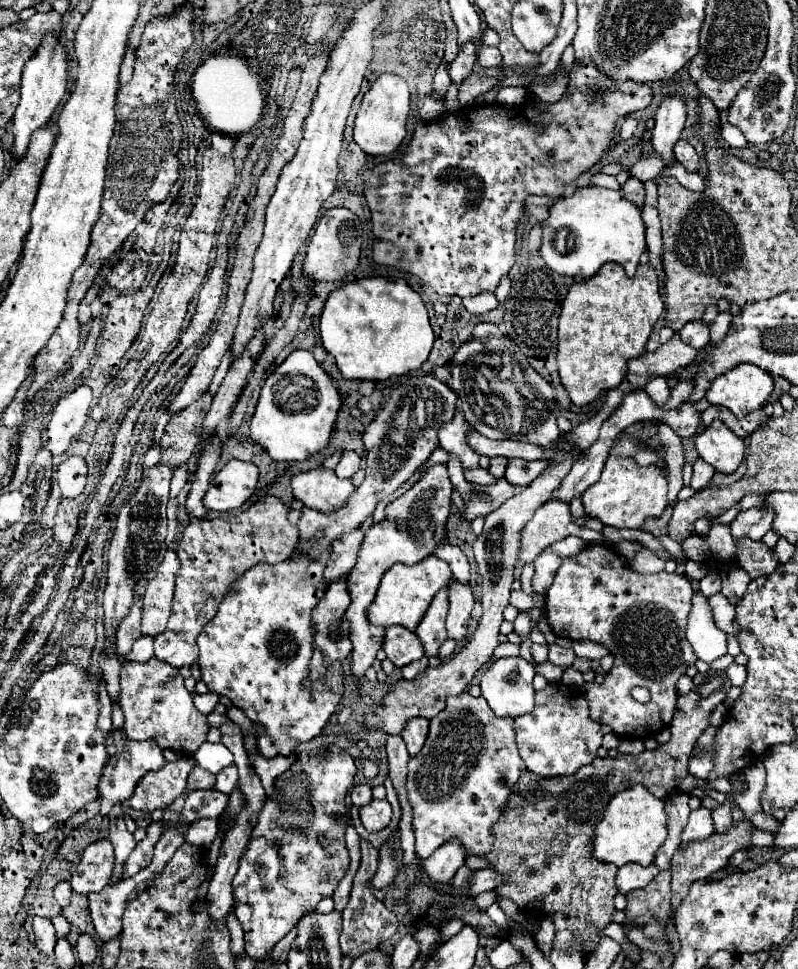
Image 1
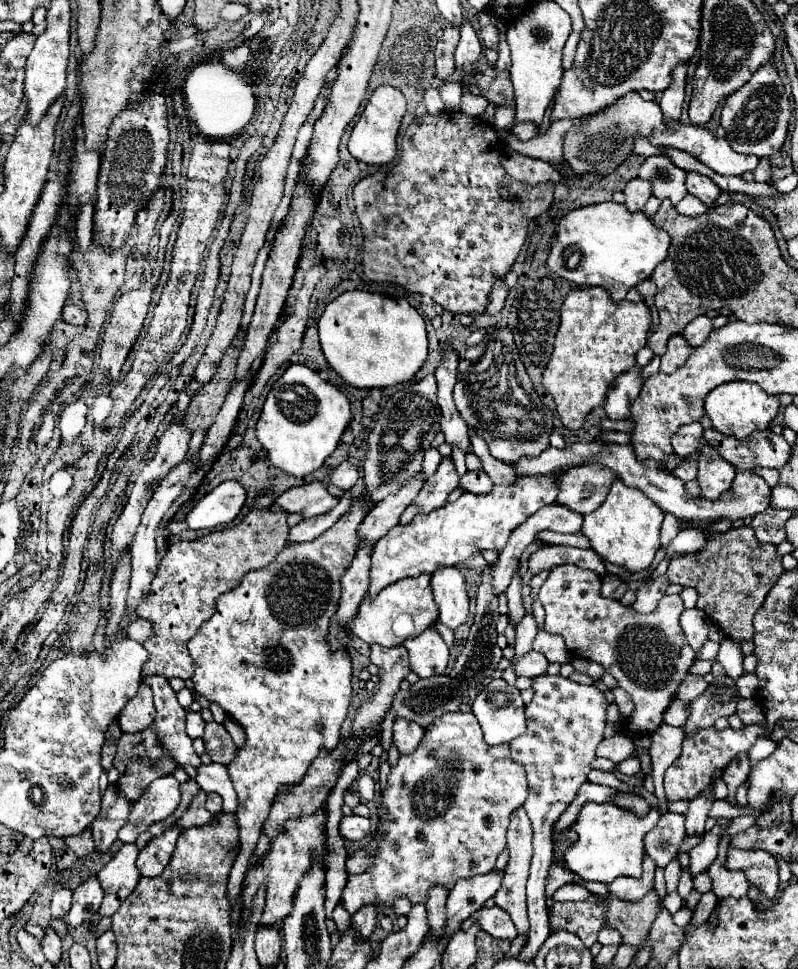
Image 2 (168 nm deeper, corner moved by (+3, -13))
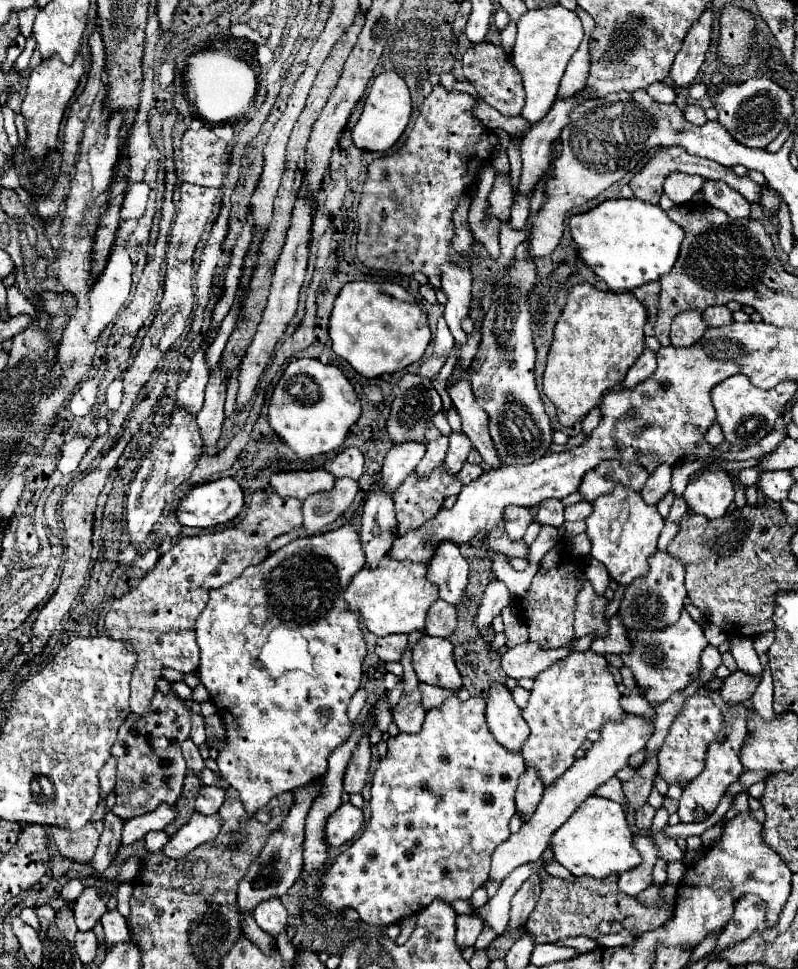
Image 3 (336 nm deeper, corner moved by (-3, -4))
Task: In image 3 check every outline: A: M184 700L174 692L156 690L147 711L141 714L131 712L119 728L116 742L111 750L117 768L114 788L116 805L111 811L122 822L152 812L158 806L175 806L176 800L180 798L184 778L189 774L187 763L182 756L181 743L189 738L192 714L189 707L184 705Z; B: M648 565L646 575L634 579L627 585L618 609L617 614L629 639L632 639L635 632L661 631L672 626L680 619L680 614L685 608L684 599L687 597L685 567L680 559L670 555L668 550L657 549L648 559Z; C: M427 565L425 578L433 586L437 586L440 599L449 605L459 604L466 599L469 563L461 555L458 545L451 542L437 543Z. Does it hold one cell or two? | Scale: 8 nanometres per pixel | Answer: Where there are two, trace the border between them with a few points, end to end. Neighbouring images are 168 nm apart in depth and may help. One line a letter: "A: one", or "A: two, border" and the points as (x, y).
A: one
B: one
C: one

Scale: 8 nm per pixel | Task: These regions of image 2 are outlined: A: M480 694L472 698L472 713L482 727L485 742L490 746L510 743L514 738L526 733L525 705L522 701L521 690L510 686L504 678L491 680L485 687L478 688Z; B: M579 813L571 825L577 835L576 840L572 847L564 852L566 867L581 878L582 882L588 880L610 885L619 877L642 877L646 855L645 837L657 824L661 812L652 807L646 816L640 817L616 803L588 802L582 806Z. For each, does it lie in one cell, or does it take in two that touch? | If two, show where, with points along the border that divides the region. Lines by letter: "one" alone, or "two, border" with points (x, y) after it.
A: one
B: one

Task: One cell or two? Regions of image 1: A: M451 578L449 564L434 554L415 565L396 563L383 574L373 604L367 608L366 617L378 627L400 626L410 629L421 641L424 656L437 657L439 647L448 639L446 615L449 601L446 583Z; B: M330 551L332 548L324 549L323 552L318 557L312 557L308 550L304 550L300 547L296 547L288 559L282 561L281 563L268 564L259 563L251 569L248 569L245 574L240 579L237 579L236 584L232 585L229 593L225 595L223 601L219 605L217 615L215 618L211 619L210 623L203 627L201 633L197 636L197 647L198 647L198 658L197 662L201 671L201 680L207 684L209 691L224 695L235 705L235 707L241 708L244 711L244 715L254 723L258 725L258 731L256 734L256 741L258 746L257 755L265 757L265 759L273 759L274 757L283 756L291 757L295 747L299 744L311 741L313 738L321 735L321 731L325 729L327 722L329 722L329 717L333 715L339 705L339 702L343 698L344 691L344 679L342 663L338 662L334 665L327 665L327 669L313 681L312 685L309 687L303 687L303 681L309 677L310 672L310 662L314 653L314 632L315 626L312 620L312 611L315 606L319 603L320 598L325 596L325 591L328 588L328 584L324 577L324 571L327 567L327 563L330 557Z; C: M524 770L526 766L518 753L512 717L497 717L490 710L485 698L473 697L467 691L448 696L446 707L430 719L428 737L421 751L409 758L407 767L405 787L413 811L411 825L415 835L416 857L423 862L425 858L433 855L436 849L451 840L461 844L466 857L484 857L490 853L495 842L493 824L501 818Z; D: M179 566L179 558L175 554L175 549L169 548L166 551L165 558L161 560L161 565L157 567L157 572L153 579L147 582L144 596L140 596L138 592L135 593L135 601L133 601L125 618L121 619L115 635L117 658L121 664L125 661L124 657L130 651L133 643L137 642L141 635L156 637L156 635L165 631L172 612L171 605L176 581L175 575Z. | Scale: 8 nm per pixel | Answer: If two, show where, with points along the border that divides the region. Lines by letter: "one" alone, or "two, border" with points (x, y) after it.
A: two, border (446, 586), (429, 603), (414, 632)
B: one
C: one
D: two, border (142, 596), (139, 626), (142, 634)

